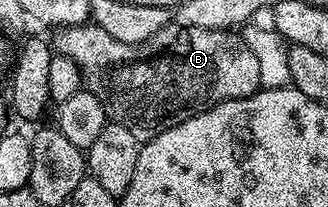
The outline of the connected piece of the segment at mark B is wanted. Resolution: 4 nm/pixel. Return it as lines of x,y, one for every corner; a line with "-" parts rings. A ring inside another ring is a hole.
86,22
56,29
54,36
57,37
51,44
56,55
69,56
76,62
84,87
103,102
106,117
114,124
127,126
127,130
142,142
154,140
163,130
179,126
187,118
206,112
216,104
254,96
261,88
259,61
255,54
251,54
244,39
233,30
170,26
141,44
128,44
119,42
119,38
111,38
111,34
97,24

